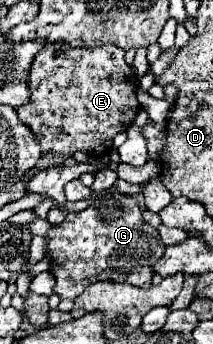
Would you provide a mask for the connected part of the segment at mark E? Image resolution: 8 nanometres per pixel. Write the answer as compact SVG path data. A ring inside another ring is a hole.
M45 45L37 53L27 79L31 99L17 109L19 119L31 125L43 149L43 157L33 167L33 173L65 163L75 151L105 155L113 143L111 135L127 131L139 111L139 101L135 93L137 73L123 57L125 51L117 45L95 49Z

